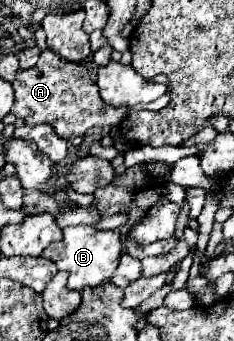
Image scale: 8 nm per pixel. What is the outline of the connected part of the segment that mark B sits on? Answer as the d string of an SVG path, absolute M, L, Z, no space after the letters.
M68 226L62 230L64 238L54 242L42 252L42 256L52 258L58 270L68 272L68 288L82 292L84 288L96 288L112 280L114 270L118 266L122 244L120 244L120 230L96 230L92 226Z

